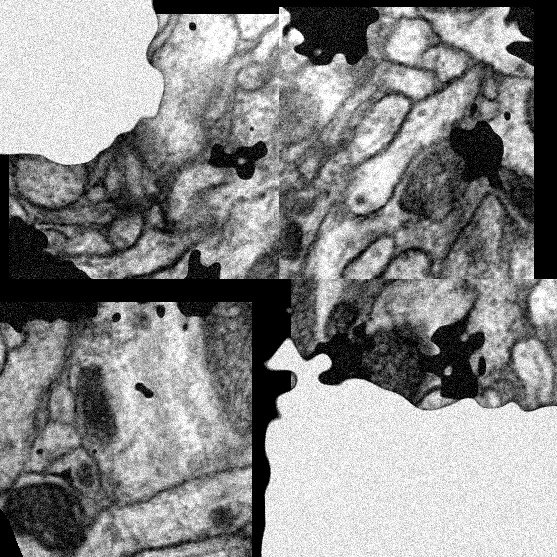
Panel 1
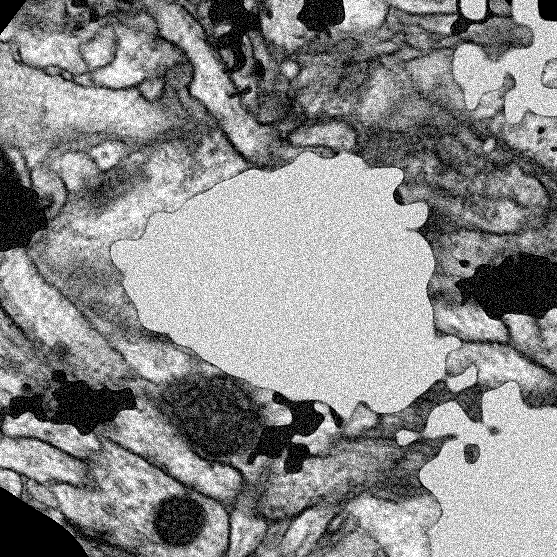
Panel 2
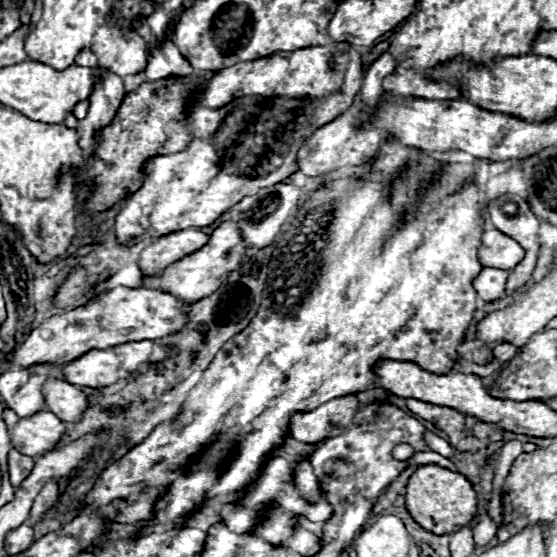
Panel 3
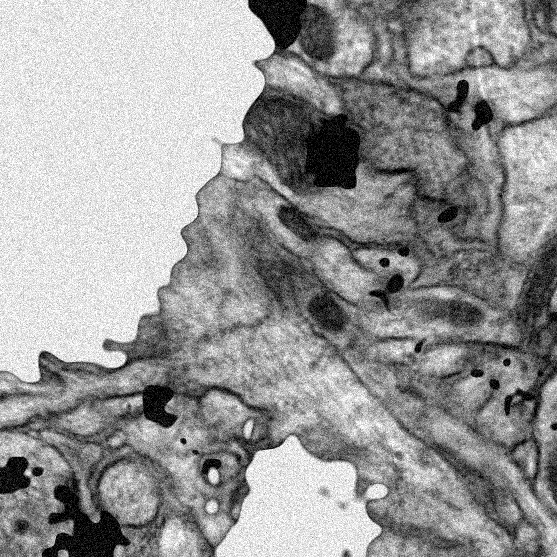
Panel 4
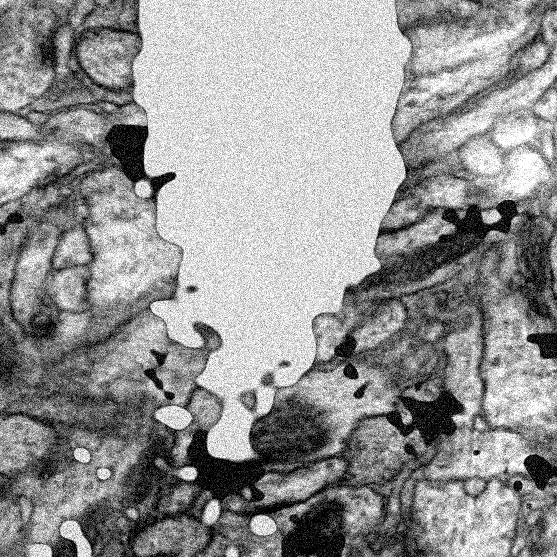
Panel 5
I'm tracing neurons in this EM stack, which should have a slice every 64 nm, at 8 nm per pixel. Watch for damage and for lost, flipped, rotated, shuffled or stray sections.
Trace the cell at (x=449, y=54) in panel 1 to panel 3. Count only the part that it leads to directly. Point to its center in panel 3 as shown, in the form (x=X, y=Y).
(x=21, y=390)

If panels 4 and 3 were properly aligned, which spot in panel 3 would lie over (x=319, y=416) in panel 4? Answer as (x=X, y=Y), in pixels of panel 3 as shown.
(x=240, y=420)

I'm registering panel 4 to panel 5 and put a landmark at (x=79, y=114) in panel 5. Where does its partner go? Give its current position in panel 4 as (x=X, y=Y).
(x=81, y=430)

